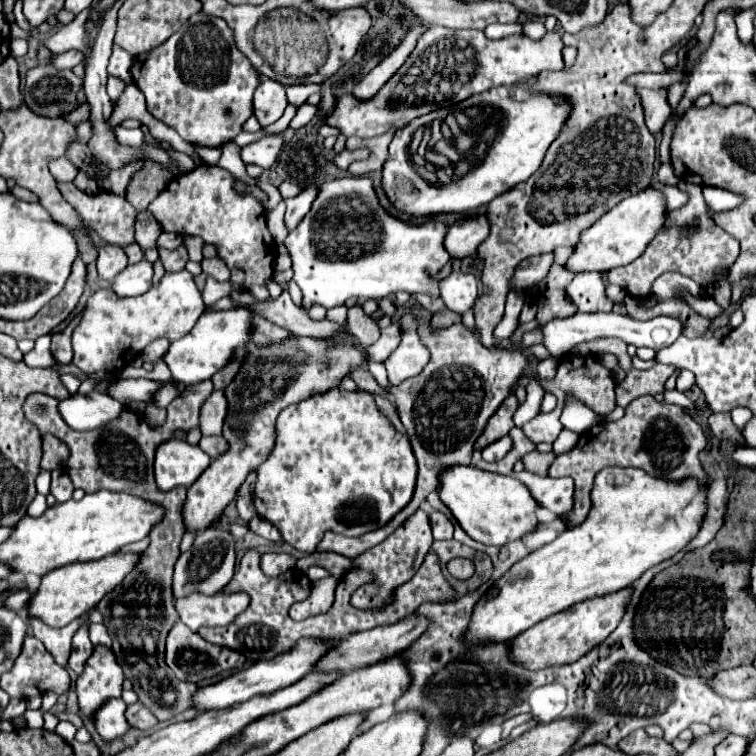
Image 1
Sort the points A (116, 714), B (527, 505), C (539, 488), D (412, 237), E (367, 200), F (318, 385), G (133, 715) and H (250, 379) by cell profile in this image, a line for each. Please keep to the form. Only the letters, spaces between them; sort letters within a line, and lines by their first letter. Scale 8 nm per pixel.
A
B
C
D E
F H
G

